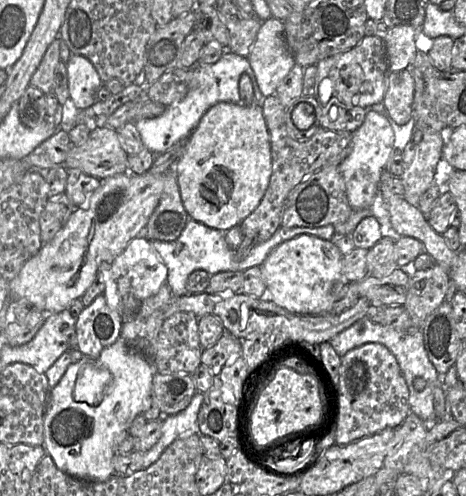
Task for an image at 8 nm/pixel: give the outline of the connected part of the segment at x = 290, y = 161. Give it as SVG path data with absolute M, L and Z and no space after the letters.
M274 94L262 106L270 135L272 174L267 190L257 208L239 225L244 237L256 237L258 243L270 239L281 227L282 211L289 193L310 175L329 166L339 166L352 152L353 133L320 128L309 140L298 141L290 136L285 121L285 108Z

